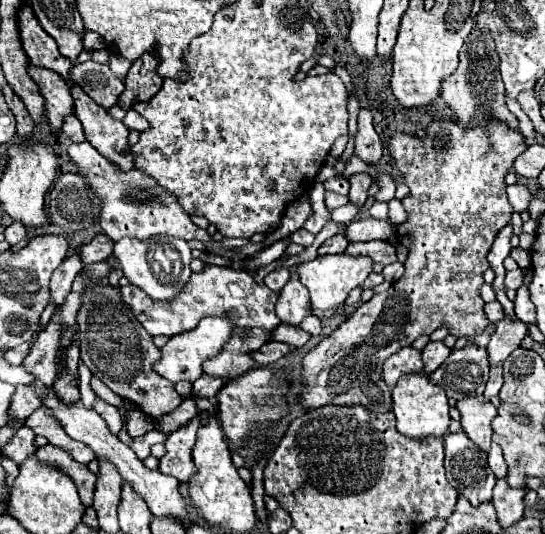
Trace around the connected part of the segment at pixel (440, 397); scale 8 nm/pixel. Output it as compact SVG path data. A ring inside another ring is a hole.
M425 371L403 375L391 393L393 393L393 413L397 417L399 433L413 439L423 439L427 435L445 435L451 423L447 395L445 389L433 383Z

